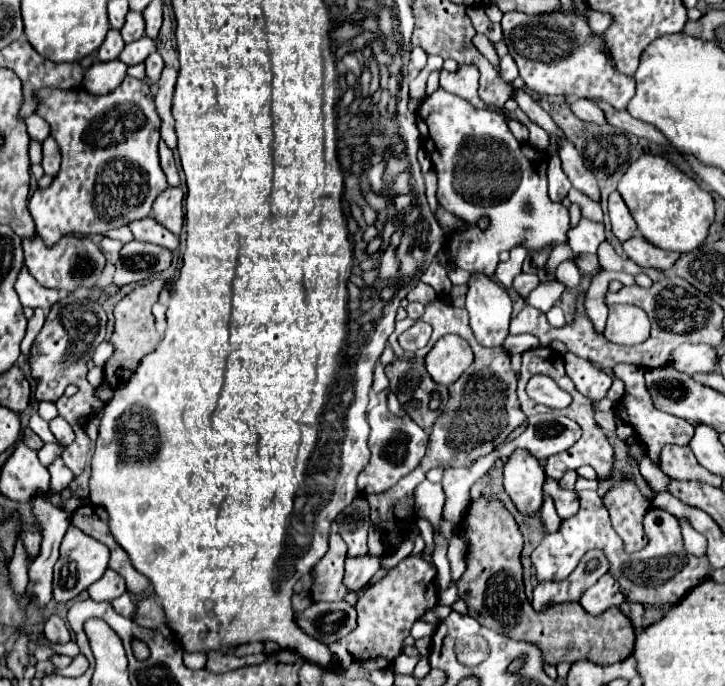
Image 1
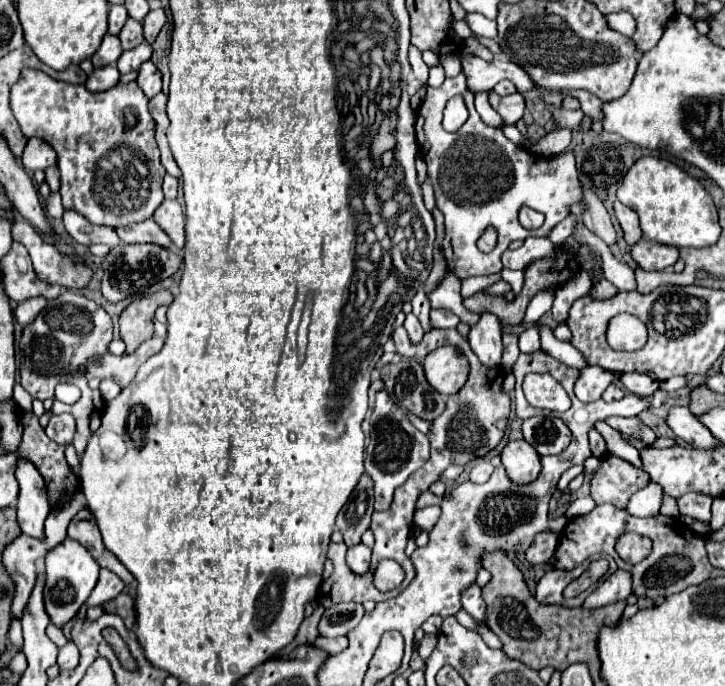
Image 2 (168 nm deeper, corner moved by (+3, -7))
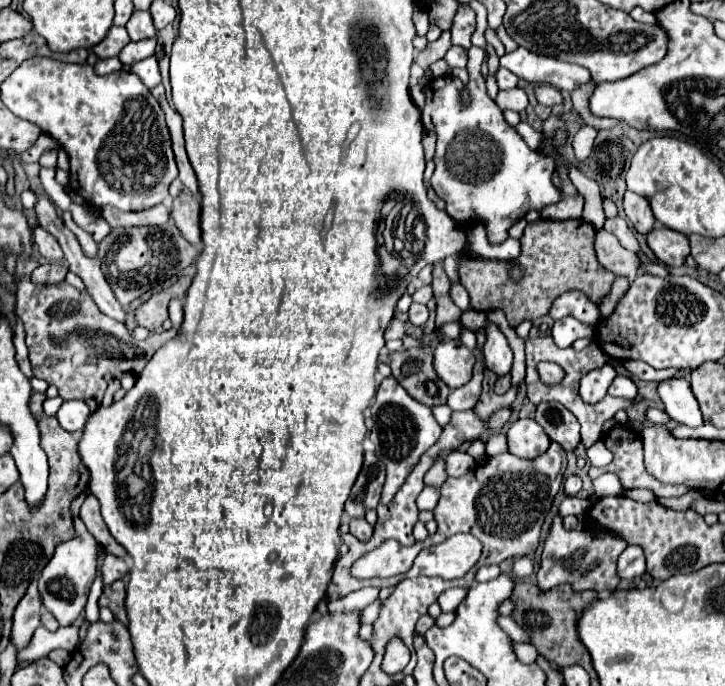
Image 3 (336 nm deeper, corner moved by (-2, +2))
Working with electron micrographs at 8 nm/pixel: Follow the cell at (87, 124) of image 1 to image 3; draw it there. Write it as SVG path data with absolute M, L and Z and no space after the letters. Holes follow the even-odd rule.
M29 58L3 82L1 98L13 114L37 124L63 146L71 164L69 176L71 180L77 180L73 190L79 192L87 204L95 208L115 206L125 212L135 212L161 204L169 196L167 188L177 178L177 166L171 152L165 114L149 88L133 72L119 70L107 76L97 76L89 64L79 66L51 58Z

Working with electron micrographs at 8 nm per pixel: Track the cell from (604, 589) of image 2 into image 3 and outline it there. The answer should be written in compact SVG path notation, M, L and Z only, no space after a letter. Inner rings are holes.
M627 546L617 562L617 576L621 580L633 580L645 572L645 558L639 546Z

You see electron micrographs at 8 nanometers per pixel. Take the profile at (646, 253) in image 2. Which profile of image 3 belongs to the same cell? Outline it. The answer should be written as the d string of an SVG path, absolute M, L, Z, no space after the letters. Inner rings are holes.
M655 228L647 234L647 244L653 254L667 266L683 266L689 254L689 240L685 234L667 228Z

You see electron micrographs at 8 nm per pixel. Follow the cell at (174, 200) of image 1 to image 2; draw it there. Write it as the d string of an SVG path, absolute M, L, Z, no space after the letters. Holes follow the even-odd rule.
M164 199L162 205L154 213L154 221L166 231L172 243L178 249L184 249L186 233L184 233L184 211L176 199Z

